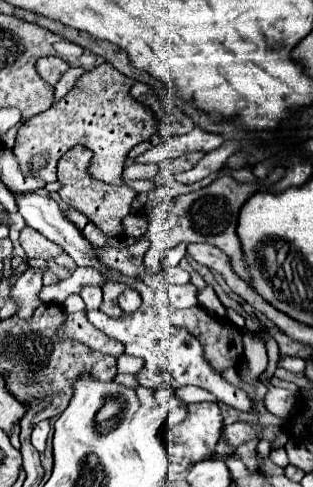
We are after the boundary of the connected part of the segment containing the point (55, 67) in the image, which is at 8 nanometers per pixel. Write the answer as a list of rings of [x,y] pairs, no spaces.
[[[43,57],[37,61],[37,73],[41,75],[41,79],[45,83],[49,83],[51,87],[57,85],[57,81],[61,79],[61,75],[69,69],[67,61],[63,61],[61,57]]]

